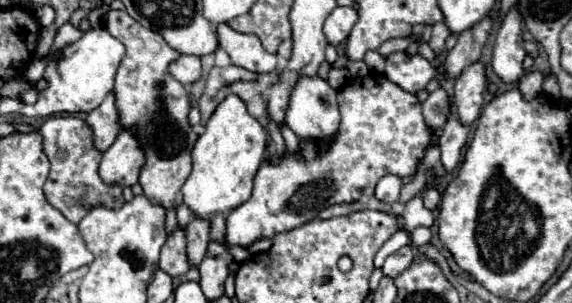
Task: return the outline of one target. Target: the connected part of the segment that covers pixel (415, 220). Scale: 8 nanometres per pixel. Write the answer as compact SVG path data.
M416 195L414 199L410 199L404 205L404 213L402 215L404 215L404 229L406 231L414 231L420 225L424 225L424 227L432 227L434 225L434 213L428 211L422 205L420 195Z

